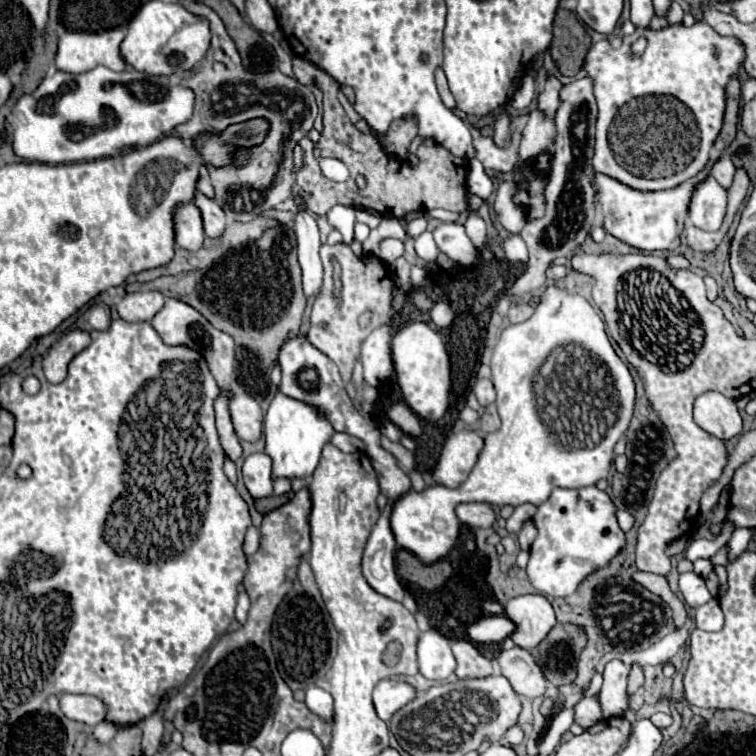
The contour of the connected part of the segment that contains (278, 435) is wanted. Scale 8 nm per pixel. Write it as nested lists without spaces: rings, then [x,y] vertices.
[[[280,389],[276,391],[264,419],[264,439],[266,439],[266,453],[272,457],[272,475],[274,477],[292,477],[292,479],[306,479],[316,469],[322,447],[330,443],[334,435],[334,427],[326,417],[318,413],[306,401],[298,401],[286,397]]]

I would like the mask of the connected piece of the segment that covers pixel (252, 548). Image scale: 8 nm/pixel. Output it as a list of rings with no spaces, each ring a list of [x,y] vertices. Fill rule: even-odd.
[[[250,527],[246,531],[246,541],[244,541],[244,553],[246,555],[252,555],[258,551],[258,545],[260,545],[260,531],[256,527]]]

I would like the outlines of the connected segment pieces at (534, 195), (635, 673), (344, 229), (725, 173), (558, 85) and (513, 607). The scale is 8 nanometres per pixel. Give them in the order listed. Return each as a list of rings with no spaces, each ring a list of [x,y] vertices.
[[[546,151],[538,153],[522,169],[522,179],[516,185],[516,193],[512,199],[524,211],[528,221],[544,217],[546,209],[544,189],[550,181],[550,171],[552,171],[552,155]]]
[[[632,665],[630,669],[630,677],[628,677],[628,691],[634,693],[636,689],[640,689],[644,683],[644,675],[642,675],[642,669],[638,665]]]
[[[336,205],[332,207],[332,211],[326,215],[330,225],[336,225],[338,231],[342,233],[342,241],[346,245],[350,245],[354,241],[354,209],[352,207],[346,207],[346,205]]]
[[[720,157],[720,159],[712,165],[710,175],[712,175],[712,177],[714,177],[714,179],[724,187],[724,189],[728,189],[728,187],[730,187],[730,183],[732,183],[734,171],[736,171],[734,161],[732,161],[730,157]]]
[[[550,75],[550,77],[546,79],[544,91],[536,95],[538,111],[542,111],[546,117],[554,117],[556,111],[558,111],[558,105],[562,105],[562,99],[560,99],[562,87],[564,87],[562,81],[560,81],[556,75]]]
[[[540,593],[510,599],[504,613],[516,625],[514,633],[510,635],[512,641],[524,649],[538,647],[556,625],[552,603]]]

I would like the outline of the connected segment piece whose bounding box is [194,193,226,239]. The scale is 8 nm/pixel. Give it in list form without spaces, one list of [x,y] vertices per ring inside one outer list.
[[[196,193],[194,203],[196,203],[196,205],[200,207],[200,211],[202,211],[206,235],[212,237],[212,239],[222,237],[222,233],[226,231],[226,215],[224,215],[224,211],[222,211],[212,199],[208,199],[208,197],[200,195],[200,193]]]

